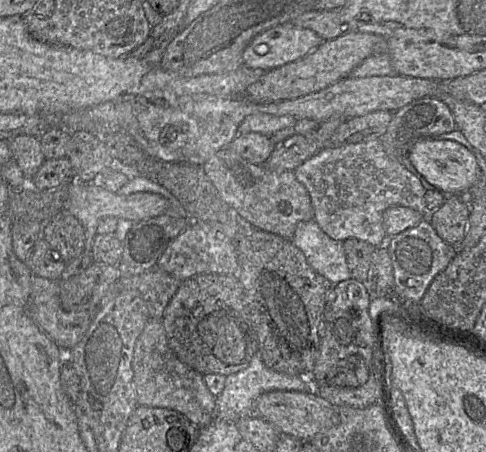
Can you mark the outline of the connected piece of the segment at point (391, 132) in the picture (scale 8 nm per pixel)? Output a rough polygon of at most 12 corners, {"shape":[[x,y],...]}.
{"shape":[[437,97],[394,112],[379,140],[400,162],[417,140],[456,128]]}

